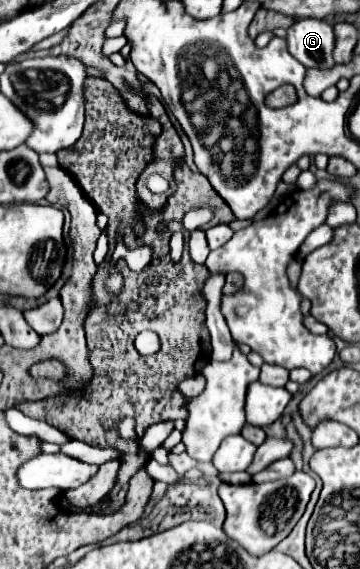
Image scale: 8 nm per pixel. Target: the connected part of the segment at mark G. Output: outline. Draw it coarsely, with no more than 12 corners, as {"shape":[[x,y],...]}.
{"shape":[[297,19],[287,45],[305,67],[335,67],[335,31]]}

